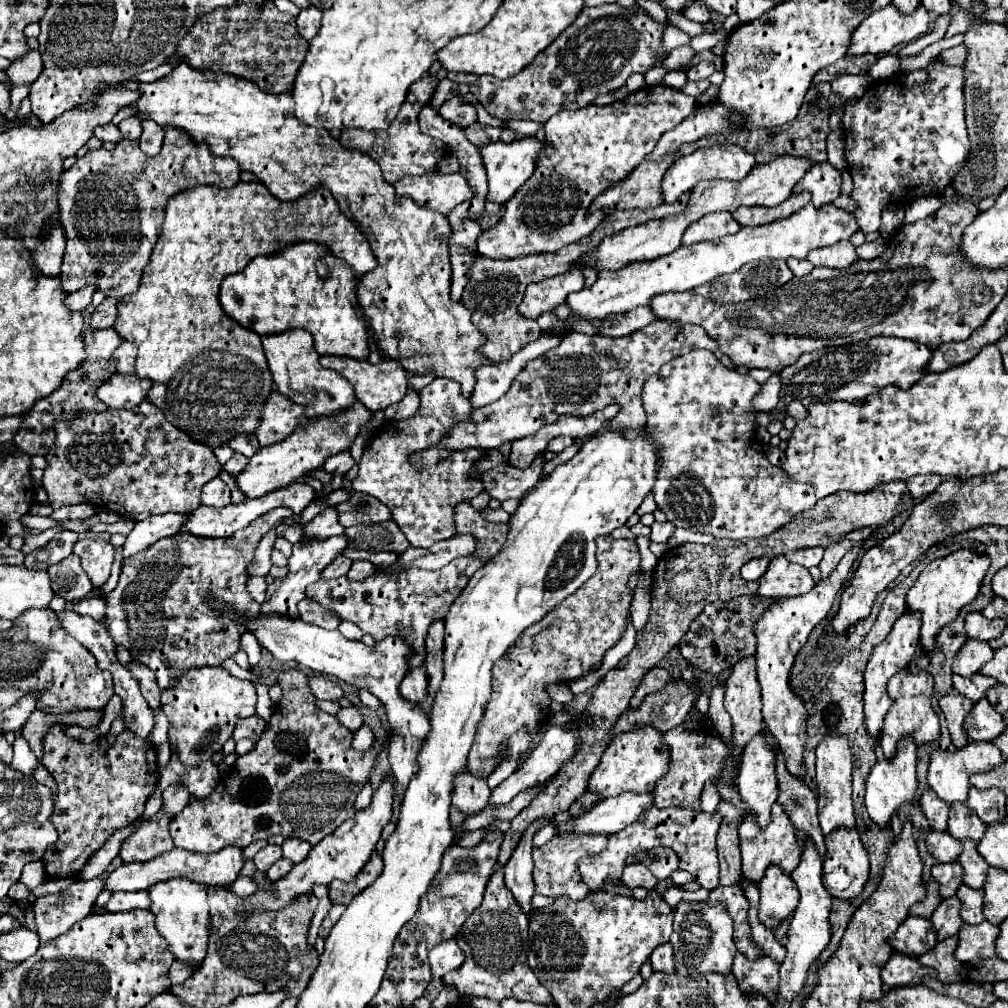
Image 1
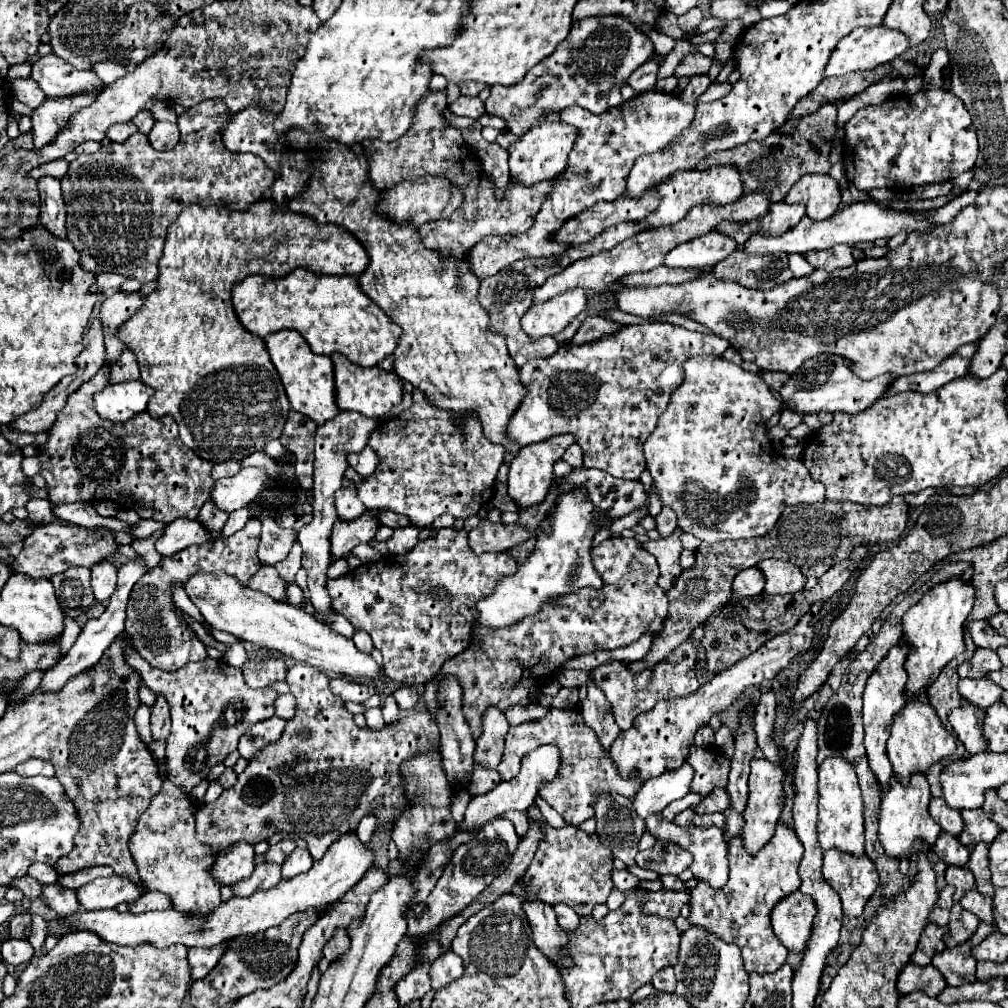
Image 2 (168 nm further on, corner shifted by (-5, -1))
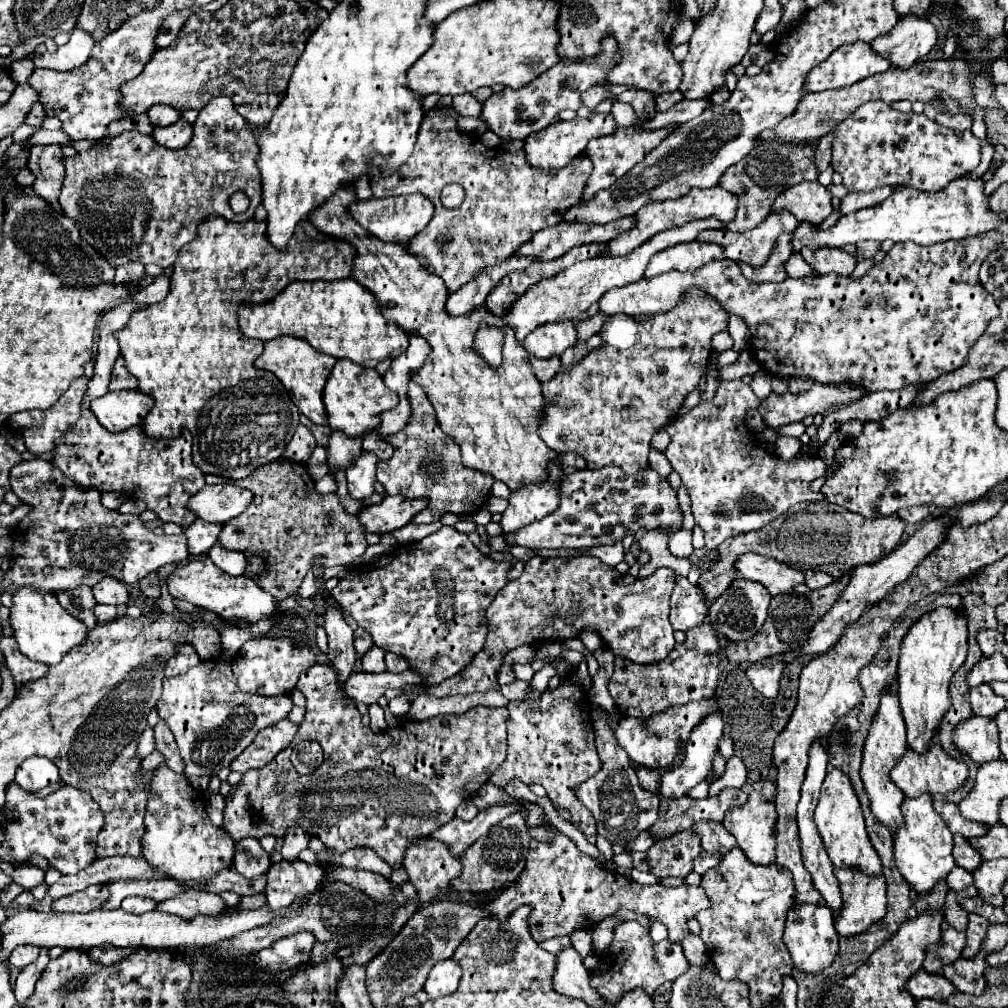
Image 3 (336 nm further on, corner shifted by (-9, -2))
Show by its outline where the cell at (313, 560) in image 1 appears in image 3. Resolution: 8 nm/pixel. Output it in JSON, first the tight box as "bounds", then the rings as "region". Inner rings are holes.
{"bounds":[358,495,428,533],"region":[[[402,495],[384,497],[382,503],[364,507],[364,511],[358,515],[362,525],[366,527],[366,533],[388,533],[394,529],[400,529],[412,521],[412,517],[428,507],[428,499],[408,499]]]}

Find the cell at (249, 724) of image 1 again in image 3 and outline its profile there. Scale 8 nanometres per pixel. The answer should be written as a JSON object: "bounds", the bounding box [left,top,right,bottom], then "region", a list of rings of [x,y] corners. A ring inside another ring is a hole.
{"bounds":[230,719,298,773],"region":[[[282,719],[274,727],[266,727],[266,731],[260,731],[254,743],[250,743],[250,747],[246,747],[246,751],[238,755],[234,763],[230,763],[230,769],[244,773],[248,769],[268,765],[282,749],[286,749],[292,743],[296,731],[298,725],[290,723],[290,719]]]}

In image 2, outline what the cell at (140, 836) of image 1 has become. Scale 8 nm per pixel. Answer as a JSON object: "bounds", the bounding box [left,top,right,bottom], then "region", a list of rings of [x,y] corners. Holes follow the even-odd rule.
{"bounds":[128,780,222,922],"region":[[[170,780],[164,782],[162,790],[152,798],[150,808],[140,816],[128,846],[146,888],[164,892],[170,898],[172,908],[180,914],[206,922],[222,902],[220,884],[214,882],[208,872],[216,854],[194,838],[194,802]]]}

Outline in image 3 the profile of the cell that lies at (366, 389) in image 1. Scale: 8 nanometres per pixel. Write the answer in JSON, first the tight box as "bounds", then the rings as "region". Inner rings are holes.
{"bounds":[322,359,398,439],"region":[[[340,359],[336,361],[326,381],[322,401],[328,415],[328,427],[332,431],[342,431],[346,437],[354,439],[378,427],[380,415],[398,405],[398,395],[394,395],[394,391],[382,383],[382,377],[374,369],[362,369],[348,359]]]}

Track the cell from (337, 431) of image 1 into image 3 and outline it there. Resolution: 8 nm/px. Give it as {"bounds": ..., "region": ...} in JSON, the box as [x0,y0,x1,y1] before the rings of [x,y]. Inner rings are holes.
{"bounds":[188,485,250,523],"region":[[[204,485],[190,497],[188,509],[202,521],[220,523],[234,519],[250,505],[250,491],[236,485]]]}

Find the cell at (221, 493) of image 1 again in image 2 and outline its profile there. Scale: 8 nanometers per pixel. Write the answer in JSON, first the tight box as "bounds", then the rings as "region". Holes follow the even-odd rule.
{"bounds":[198,500,228,534],"region":[[[208,500],[208,502],[202,506],[202,510],[200,510],[200,514],[198,514],[198,520],[214,534],[214,530],[222,530],[222,526],[224,526],[226,520],[228,520],[228,514],[222,512],[212,500]]]}

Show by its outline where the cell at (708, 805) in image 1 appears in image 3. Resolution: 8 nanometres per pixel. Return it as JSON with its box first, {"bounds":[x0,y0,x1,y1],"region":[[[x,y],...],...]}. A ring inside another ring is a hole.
{"bounds":[648,789,748,839],"region":[[[724,789],[716,797],[704,797],[704,799],[676,797],[668,801],[666,797],[660,797],[658,819],[648,829],[648,833],[656,839],[666,839],[680,831],[692,829],[692,825],[698,821],[720,823],[730,807],[738,807],[746,801],[748,793],[744,789]]]}

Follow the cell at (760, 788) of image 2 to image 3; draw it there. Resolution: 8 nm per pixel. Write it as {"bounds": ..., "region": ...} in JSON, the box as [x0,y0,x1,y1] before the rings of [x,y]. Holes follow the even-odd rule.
{"bounds":[722,781,776,865],"region":[[[756,781],[752,783],[752,793],[746,801],[746,805],[742,807],[734,807],[726,811],[726,817],[722,821],[722,825],[726,827],[728,833],[732,833],[738,841],[738,847],[744,851],[744,855],[758,865],[770,865],[776,861],[776,839],[774,839],[774,827],[776,827],[776,805],[774,805],[774,797],[776,797],[776,787],[772,781]]]}

